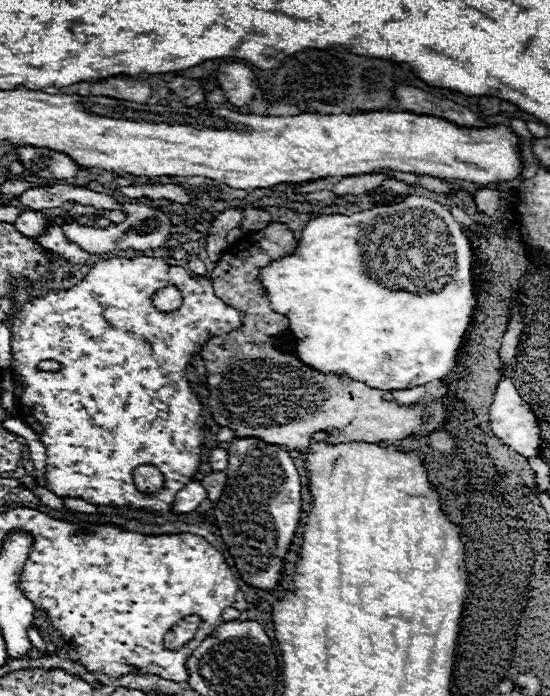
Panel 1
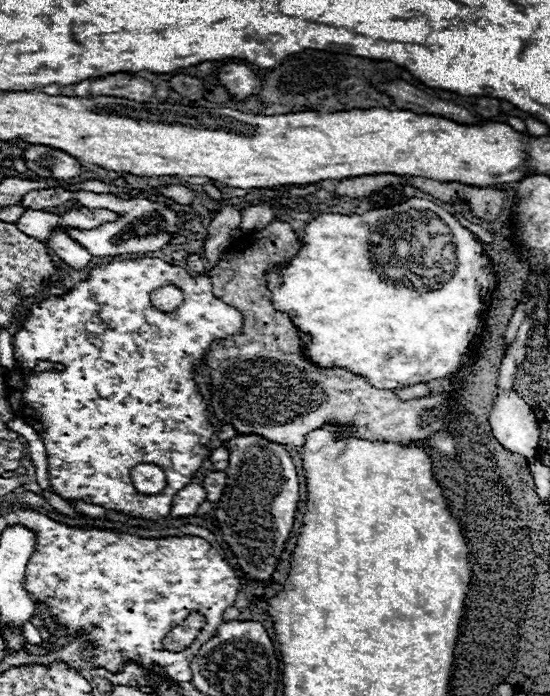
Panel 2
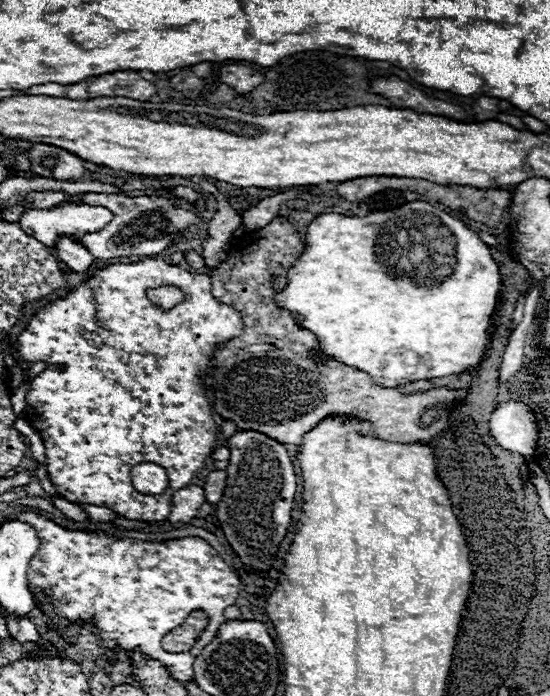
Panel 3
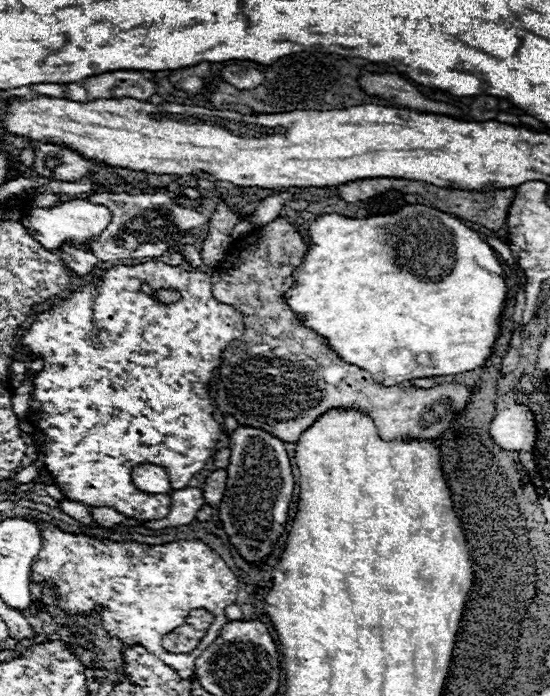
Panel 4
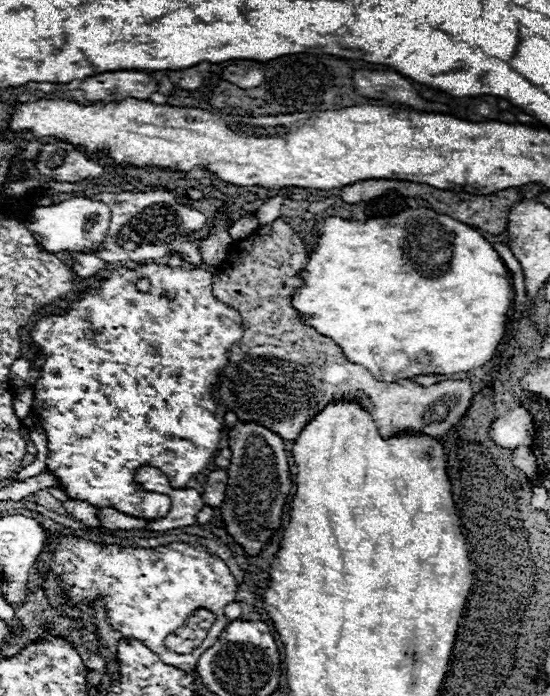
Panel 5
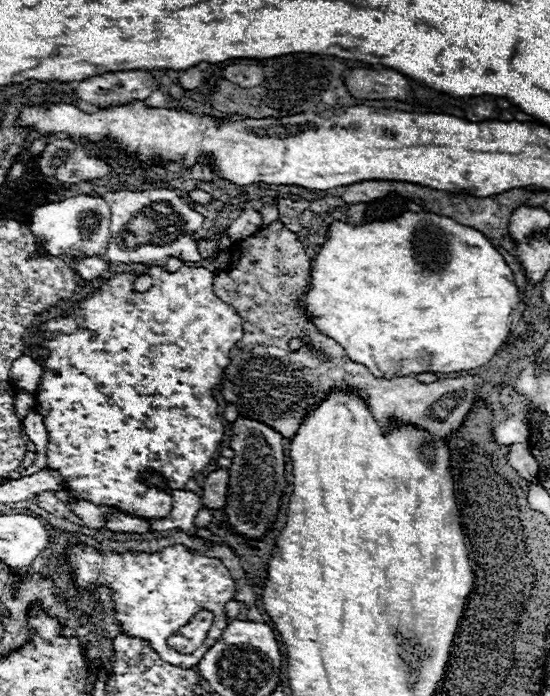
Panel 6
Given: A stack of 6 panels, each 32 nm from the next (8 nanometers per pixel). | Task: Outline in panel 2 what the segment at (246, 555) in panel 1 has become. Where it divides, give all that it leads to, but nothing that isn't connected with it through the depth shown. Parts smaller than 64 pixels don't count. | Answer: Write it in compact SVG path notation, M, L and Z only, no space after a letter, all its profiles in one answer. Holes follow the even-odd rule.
M234 436L226 442L226 448L230 450L228 480L214 516L222 530L222 538L230 546L244 576L252 582L270 584L296 522L300 502L298 472L288 450L262 436Z

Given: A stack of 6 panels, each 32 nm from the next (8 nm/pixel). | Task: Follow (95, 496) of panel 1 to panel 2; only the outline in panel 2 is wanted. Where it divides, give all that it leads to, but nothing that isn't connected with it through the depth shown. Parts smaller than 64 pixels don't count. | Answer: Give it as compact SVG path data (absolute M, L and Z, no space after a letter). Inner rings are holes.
M145 256L143 258L136 258L136 260L112 260L108 264L100 264L96 268L90 270L86 282L80 282L76 284L72 290L68 290L66 294L62 296L48 296L46 300L40 300L40 302L34 302L28 306L26 314L22 316L22 324L20 328L16 330L16 334L12 336L12 346L14 346L14 358L16 358L16 368L22 372L24 376L24 382L26 382L26 388L24 388L24 394L22 394L22 402L28 406L28 408L22 408L20 410L20 418L26 420L26 422L36 422L36 424L28 424L32 426L38 436L42 438L44 446L46 446L46 454L48 454L48 480L50 480L50 488L54 494L62 496L62 498L68 498L68 500L84 500L88 504L98 504L98 506L104 506L104 508L112 508L112 510L120 510L120 512L126 512L126 514L132 514L132 516L142 516L142 518L152 518L152 520L158 520L158 518L164 518L170 514L170 508L172 508L172 500L176 496L176 492L180 488L184 488L186 484L190 484L190 480L194 478L194 474L200 470L206 454L210 452L208 444L212 440L212 434L214 434L214 426L210 424L208 420L208 406L204 402L204 398L200 396L198 388L196 388L196 382L192 380L192 370L196 368L198 362L204 360L204 350L210 346L212 340L216 338L226 338L230 334L238 334L238 330L242 330L242 314L224 304L222 300L218 300L214 294L212 294L212 284L210 284L210 278L204 276L204 274L198 274L198 276L190 276L184 268L180 266L170 265L169 263L161 260L160 258L153 258ZM174 285L178 286L182 292L184 292L184 302L172 310L172 312L160 312L157 310L150 301L150 292L160 288L162 286ZM40 360L50 360L50 362L58 362L62 364L64 368L62 370L48 370L44 372L34 372L34 366L40 362ZM136 464L156 464L160 468L164 468L164 474L166 474L166 488L164 488L164 496L146 496L146 494L140 494L134 484L132 484L132 478L130 478L130 472Z

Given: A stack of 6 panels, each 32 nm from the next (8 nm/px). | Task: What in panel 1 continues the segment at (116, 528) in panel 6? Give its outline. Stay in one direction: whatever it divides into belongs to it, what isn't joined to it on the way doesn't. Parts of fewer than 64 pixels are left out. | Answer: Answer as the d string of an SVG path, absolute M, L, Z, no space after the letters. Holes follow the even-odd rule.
M66 496L66 498L62 498L62 500L64 500L66 508L70 508L70 510L76 510L76 512L86 512L86 514L94 514L94 512L98 512L98 508L96 508L94 504L86 502L86 500L82 500L82 498L72 498L72 496Z

